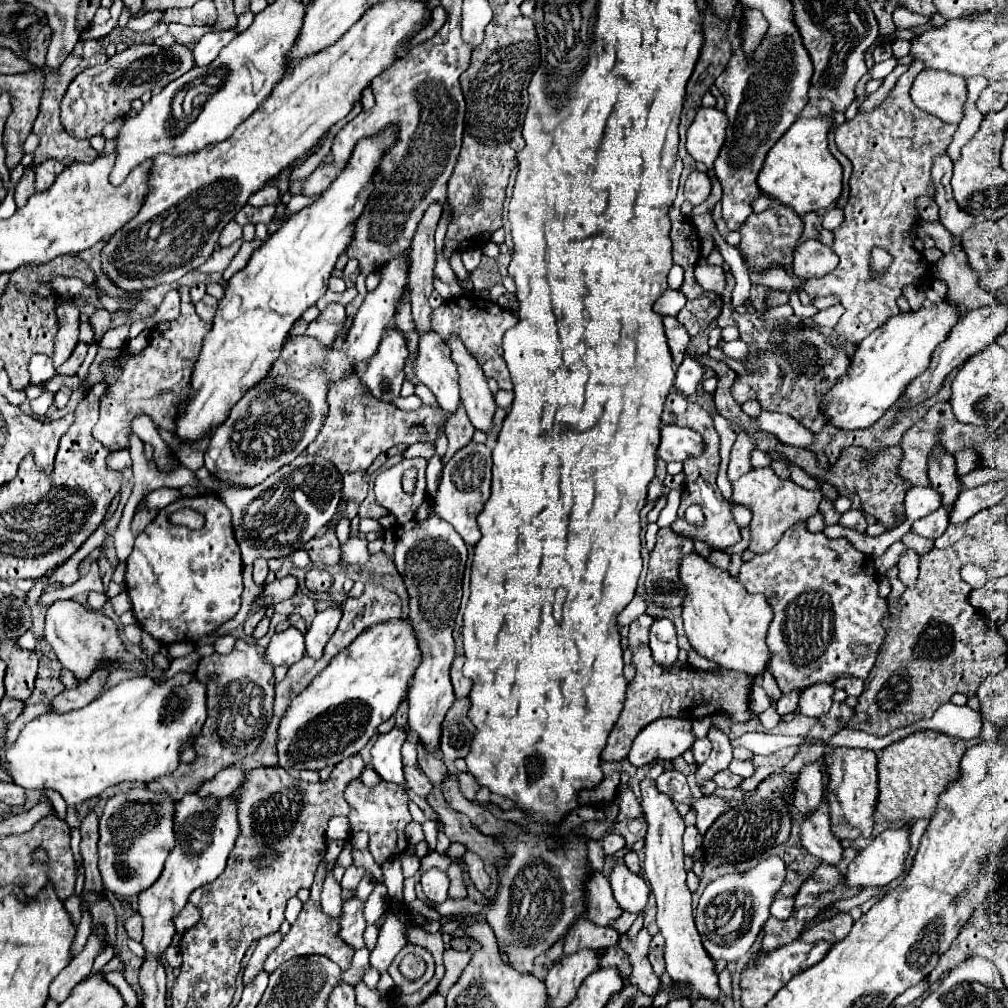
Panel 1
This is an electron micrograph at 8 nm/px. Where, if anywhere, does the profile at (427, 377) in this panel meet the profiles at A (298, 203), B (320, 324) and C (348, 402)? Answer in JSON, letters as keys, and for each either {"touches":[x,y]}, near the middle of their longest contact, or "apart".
{"A":"apart","B":"apart","C":{"touches":[442,410]}}

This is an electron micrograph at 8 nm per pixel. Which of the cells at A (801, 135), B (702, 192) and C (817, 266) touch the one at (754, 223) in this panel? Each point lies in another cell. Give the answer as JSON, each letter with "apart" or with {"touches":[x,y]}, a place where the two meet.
{"A":{"touches":[788,206]},"B":"apart","C":{"touches":[793,253]}}

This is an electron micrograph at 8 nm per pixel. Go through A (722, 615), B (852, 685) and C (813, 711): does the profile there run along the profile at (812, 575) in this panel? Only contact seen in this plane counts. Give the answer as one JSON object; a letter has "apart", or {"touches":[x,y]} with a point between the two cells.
{"A":{"touches":[771,611]},"B":{"touches":[849,676]},"C":{"touches":[816,683]}}

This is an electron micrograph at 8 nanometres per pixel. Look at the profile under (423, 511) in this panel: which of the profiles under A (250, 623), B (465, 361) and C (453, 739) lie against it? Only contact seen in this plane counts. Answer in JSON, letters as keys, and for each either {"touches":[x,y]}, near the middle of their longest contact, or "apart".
{"A":"apart","B":"apart","C":{"touches":[441,723]}}

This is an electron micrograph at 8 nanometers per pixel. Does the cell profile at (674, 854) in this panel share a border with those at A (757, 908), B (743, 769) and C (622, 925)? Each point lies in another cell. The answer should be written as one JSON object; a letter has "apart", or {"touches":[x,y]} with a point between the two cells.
{"A":{"touches":[700,938]},"B":"apart","C":"apart"}

